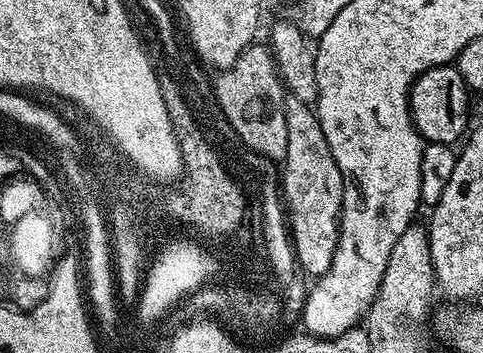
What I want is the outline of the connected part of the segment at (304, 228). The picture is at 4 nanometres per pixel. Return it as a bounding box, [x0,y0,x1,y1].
[280,98,342,277]

